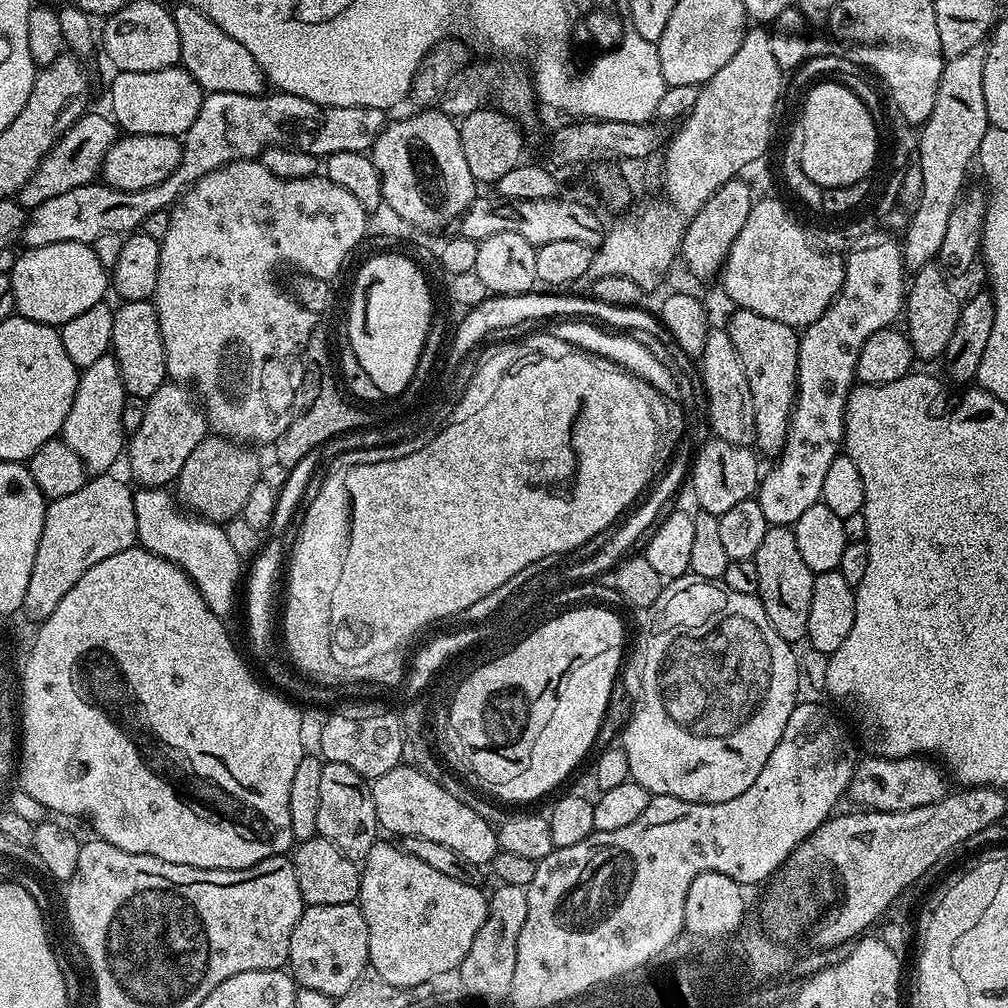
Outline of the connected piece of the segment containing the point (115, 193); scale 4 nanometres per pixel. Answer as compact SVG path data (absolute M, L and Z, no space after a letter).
M276 90L269 94L251 96L250 94L222 94L221 92L209 92L205 95L202 106L198 110L198 118L190 122L182 137L182 158L179 166L158 186L146 186L146 190L118 190L103 182L93 182L86 186L78 186L74 190L66 190L66 194L58 194L58 198L46 198L42 206L31 209L28 212L28 220L24 223L18 235L19 242L24 248L37 248L54 242L82 242L92 244L102 234L118 232L131 234L143 225L150 214L157 210L171 209L172 205L180 199L185 188L189 188L198 178L210 174L223 164L229 164L235 160L254 160L263 157L268 148L297 148L306 154L317 158L327 158L330 154L338 154L342 150L354 150L355 152L368 152L376 137L386 127L385 109L383 108L359 108L358 106L342 106L331 108L325 104L315 104L306 98L291 96L285 92Z

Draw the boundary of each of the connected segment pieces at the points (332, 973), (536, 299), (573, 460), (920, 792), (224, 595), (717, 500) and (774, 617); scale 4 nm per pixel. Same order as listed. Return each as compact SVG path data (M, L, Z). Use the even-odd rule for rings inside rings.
M359 903L342 906L307 905L302 918L298 918L298 926L294 926L294 934L290 934L287 967L299 987L319 990L320 993L333 998L346 994L346 990L354 987L369 967L368 927L364 921L364 915L360 913Z
M533 290L523 292L521 295L491 295L484 299L478 306L471 308L468 316L456 326L453 331L452 344L448 362L452 366L458 365L481 340L487 339L489 334L500 328L510 328L522 322L539 323L540 320L564 320L567 318L583 318L604 325L604 308L611 308L612 304L598 302L593 298L581 296L568 296L566 294L550 294L548 290ZM544 291L544 292L540 292Z
M532 334L524 338L524 356L520 356L520 360L516 360L516 368L512 368L512 372L504 376L500 392L492 396L492 404L488 404L488 408L484 408L480 416L473 415L468 424L456 424L454 428L448 429L440 436L440 440L436 440L436 444L428 444L427 450L422 454L408 454L392 462L379 462L377 465L354 466L355 472L348 476L348 485L355 497L356 523L348 563L339 588L336 588L333 604L336 654L340 660L354 664L368 660L376 653L388 651L409 633L416 636L421 631L420 628L434 623L435 620L444 620L447 616L459 617L465 605L471 606L478 599L485 598L486 594L498 589L498 586L510 581L514 574L539 559L547 556L560 558L573 553L576 548L584 548L588 540L609 531L641 499L642 493L649 487L653 479L652 463L656 460L656 416L652 413L652 404L648 401L647 394L644 393L645 385L614 361L584 352L570 342L564 342L552 335L538 335Z
M875 754L865 757L865 760L864 757L857 759L850 785L850 797L856 803L853 805L861 809L873 812L905 812L918 806L930 806L950 791L945 769L935 759L925 758L920 754L906 758L885 758Z
M167 487L144 488L134 495L134 518L139 547L177 564L191 578L202 594L206 606L215 616L229 618L237 615L236 595L242 592L242 558L234 554L219 523L206 520L185 510Z
M709 438L698 451L690 465L690 486L696 495L699 511L708 512L719 518L738 506L738 502L751 500L758 492L758 472L756 476L757 453L751 447L734 446L730 442L722 442Z
M769 526L766 538L762 538L762 546L758 546L754 561L758 570L755 595L760 597L766 618L770 618L770 626L778 630L778 638L782 638L787 644L795 645L796 640L803 641L808 635L810 598L814 598L816 576L802 559L795 531L788 526Z

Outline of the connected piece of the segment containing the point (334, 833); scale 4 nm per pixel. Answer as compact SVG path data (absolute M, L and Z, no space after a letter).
M342 762L322 763L316 835L326 838L330 846L342 850L346 858L363 862L370 854L370 850L378 843L376 832L378 833L378 825L369 781L360 776L358 770L350 770L350 766L342 766Z

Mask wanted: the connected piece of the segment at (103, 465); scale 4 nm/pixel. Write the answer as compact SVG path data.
M109 354L98 358L98 362L93 362L91 366L80 372L80 381L76 387L74 394L74 402L70 406L70 414L66 414L66 422L62 439L66 442L66 446L70 446L70 450L74 450L74 454L78 454L78 458L82 461L85 469L92 474L104 474L109 471L108 468L116 459L121 459L122 453L126 448L126 433L122 426L122 406L126 399L126 393L122 386L122 378L120 371L116 365L115 356Z

